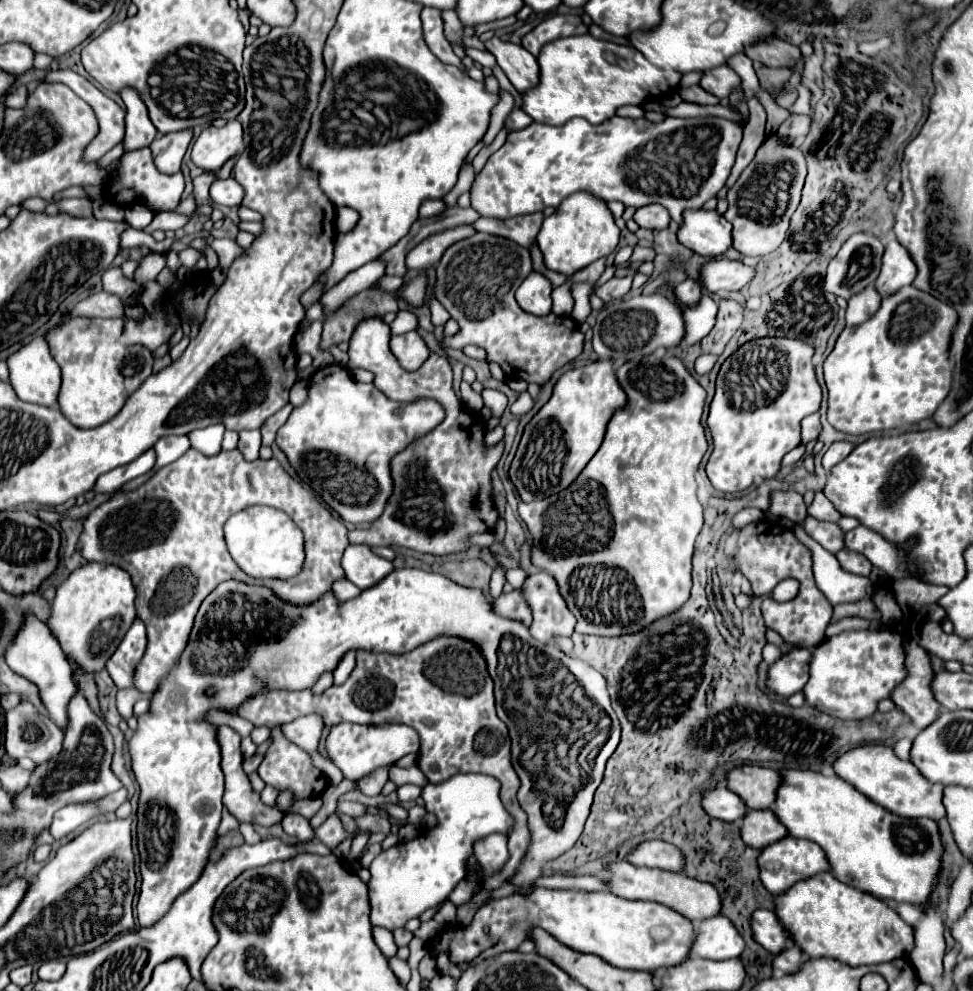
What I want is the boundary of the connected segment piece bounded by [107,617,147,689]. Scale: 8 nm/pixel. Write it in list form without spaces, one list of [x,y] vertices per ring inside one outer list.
[[[137,617],[127,631],[125,639],[113,653],[113,657],[107,661],[107,673],[113,679],[113,683],[123,689],[131,687],[131,675],[135,665],[140,661],[147,646],[145,624]]]

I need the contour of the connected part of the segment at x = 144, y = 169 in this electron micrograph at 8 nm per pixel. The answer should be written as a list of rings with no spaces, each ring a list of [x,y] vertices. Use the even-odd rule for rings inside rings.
[[[143,147],[143,149],[137,149],[137,151],[125,151],[119,159],[117,176],[107,184],[108,194],[131,195],[131,203],[137,203],[137,201],[143,199],[145,205],[153,213],[177,209],[179,201],[181,201],[181,195],[183,195],[183,189],[185,189],[183,173],[179,171],[179,173],[173,173],[173,175],[165,175],[165,173],[157,171],[157,167],[153,165],[153,157],[151,157],[149,147]],[[135,189],[142,189],[142,192],[135,191]],[[135,195],[141,195],[141,197],[135,197]]]

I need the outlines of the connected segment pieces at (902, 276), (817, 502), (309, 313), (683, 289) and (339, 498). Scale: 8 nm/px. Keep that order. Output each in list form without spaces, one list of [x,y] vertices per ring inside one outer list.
[[[891,241],[885,249],[883,255],[883,265],[881,265],[881,273],[875,281],[875,289],[879,291],[879,295],[893,295],[895,291],[899,291],[905,285],[911,285],[917,277],[917,267],[913,263],[913,259],[909,257],[907,249],[901,247],[901,243]]]
[[[819,491],[815,493],[811,505],[807,507],[807,513],[815,519],[821,519],[821,521],[837,521],[841,515],[833,509],[833,505],[829,503],[829,499]]]
[[[319,301],[312,304],[309,309],[305,312],[305,317],[300,324],[300,327],[306,327],[309,323],[312,323],[315,320],[323,320],[323,310],[322,305]]]
[[[685,279],[679,287],[675,287],[675,295],[679,299],[681,305],[689,305],[695,307],[701,299],[701,287],[695,279]]]
[[[327,365],[317,369],[309,379],[307,401],[293,409],[287,423],[277,431],[277,447],[287,455],[291,467],[299,479],[313,487],[321,499],[339,513],[347,523],[371,523],[375,521],[391,495],[391,471],[389,461],[401,449],[405,449],[415,437],[425,435],[445,417],[443,407],[435,401],[421,399],[415,403],[397,403],[387,399],[373,383],[359,383],[351,377],[349,369],[341,365]]]

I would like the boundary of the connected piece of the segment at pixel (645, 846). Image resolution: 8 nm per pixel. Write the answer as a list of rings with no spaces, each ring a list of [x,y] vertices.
[[[643,841],[633,851],[627,853],[625,861],[637,865],[637,867],[655,867],[665,871],[681,871],[683,857],[677,847],[673,847],[667,841]]]

